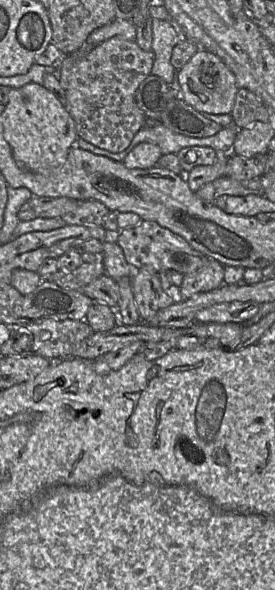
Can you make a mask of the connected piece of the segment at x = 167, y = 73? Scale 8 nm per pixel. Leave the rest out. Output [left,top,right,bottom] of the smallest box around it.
[151,18,184,84]

